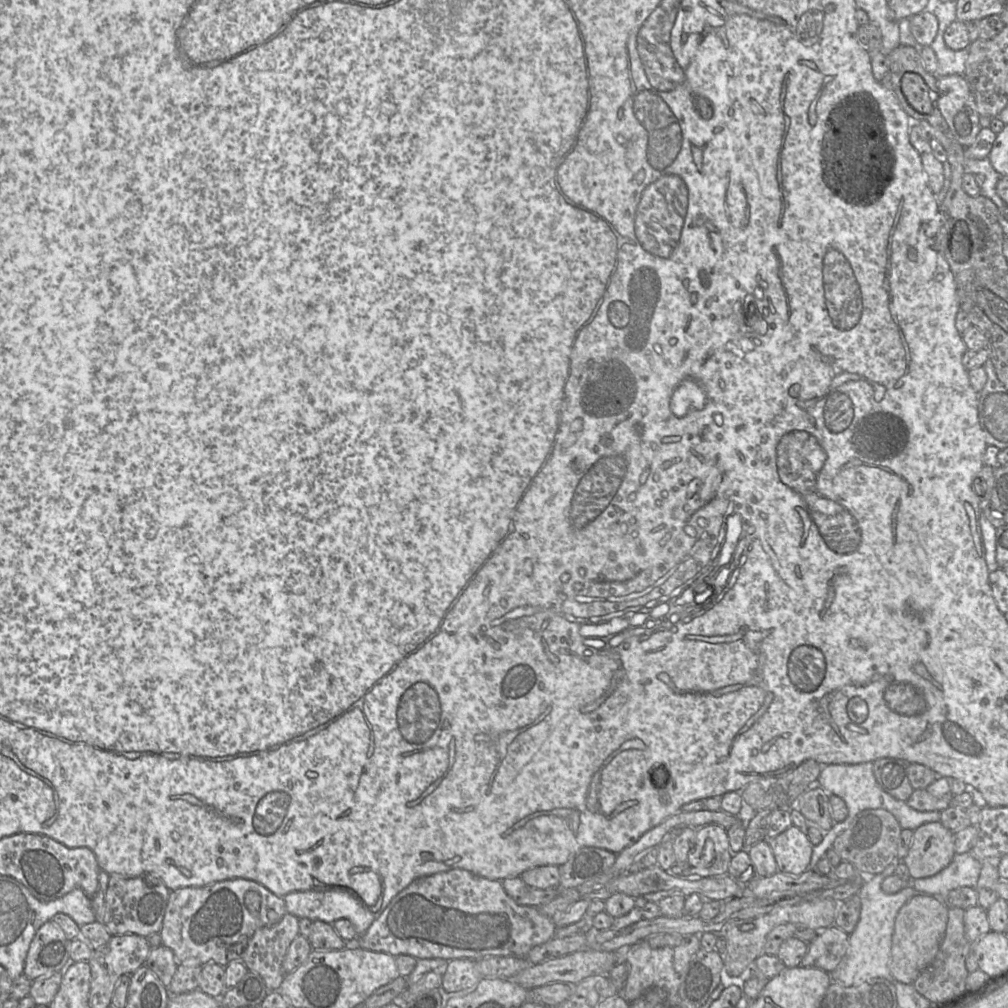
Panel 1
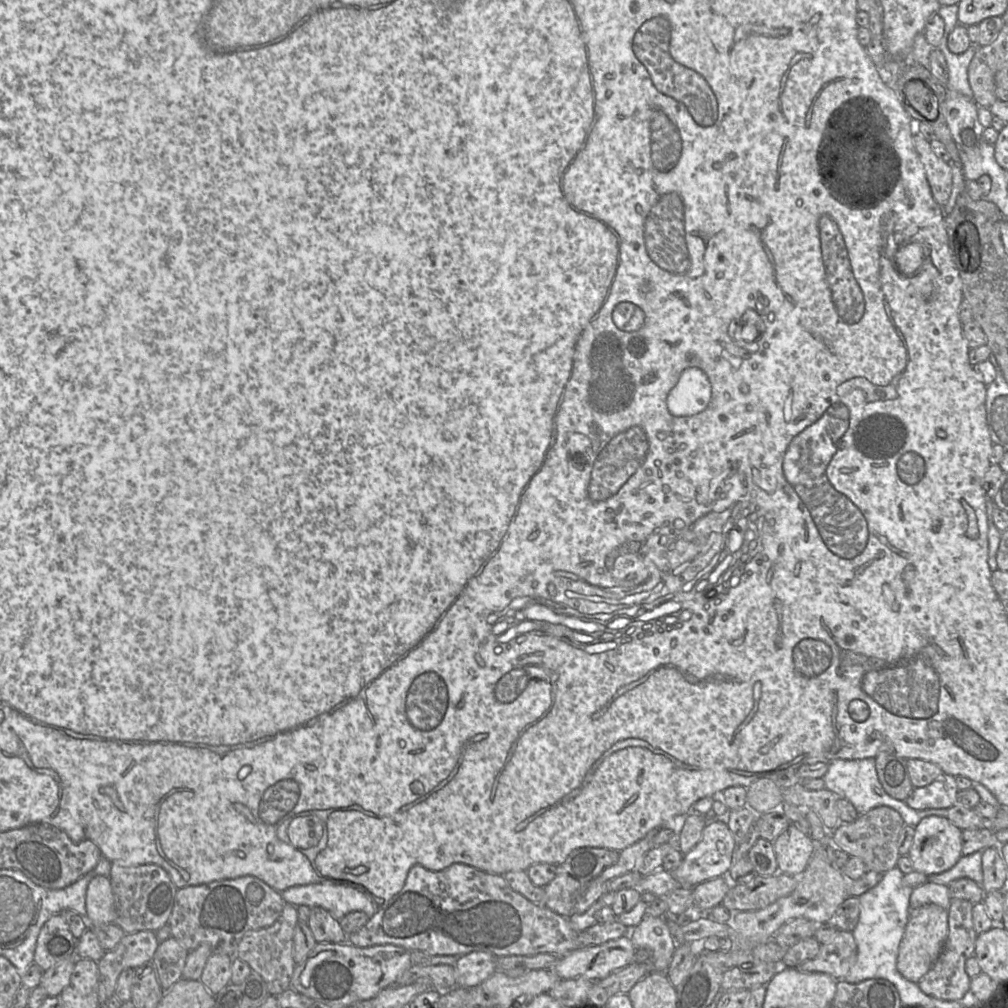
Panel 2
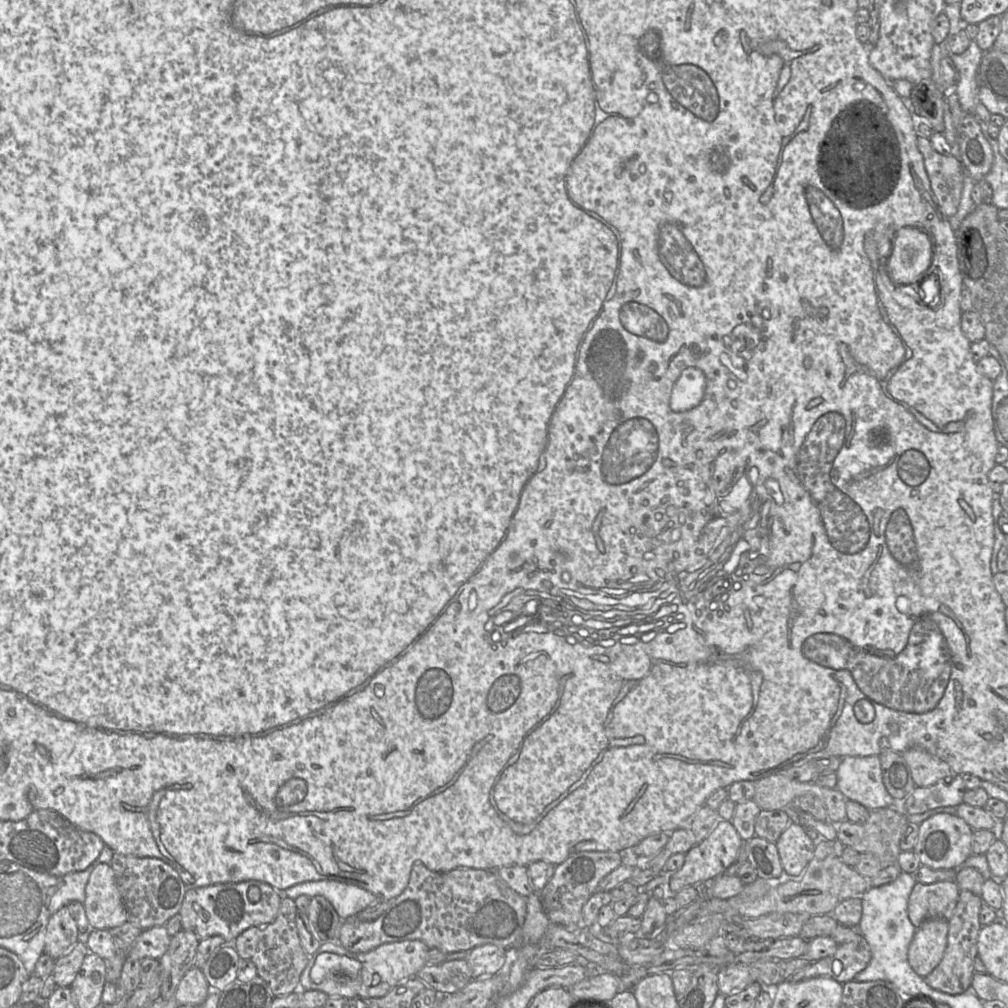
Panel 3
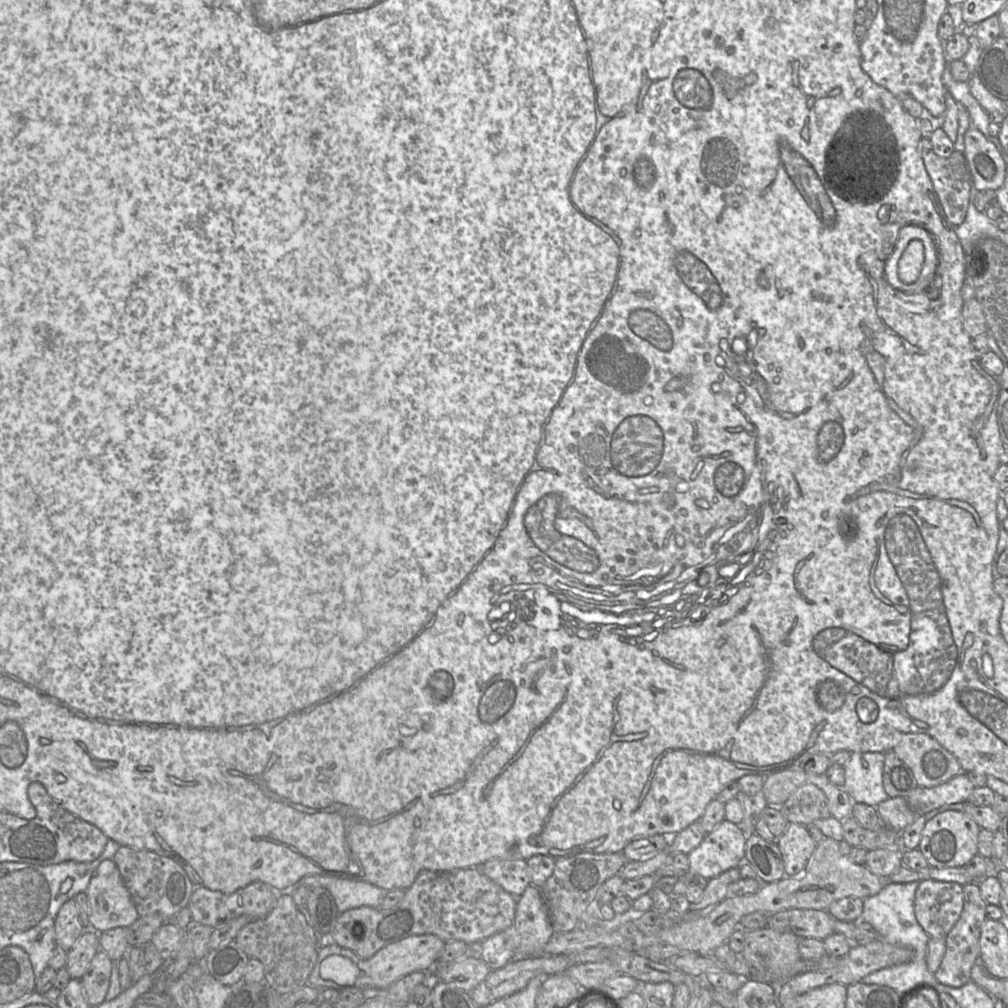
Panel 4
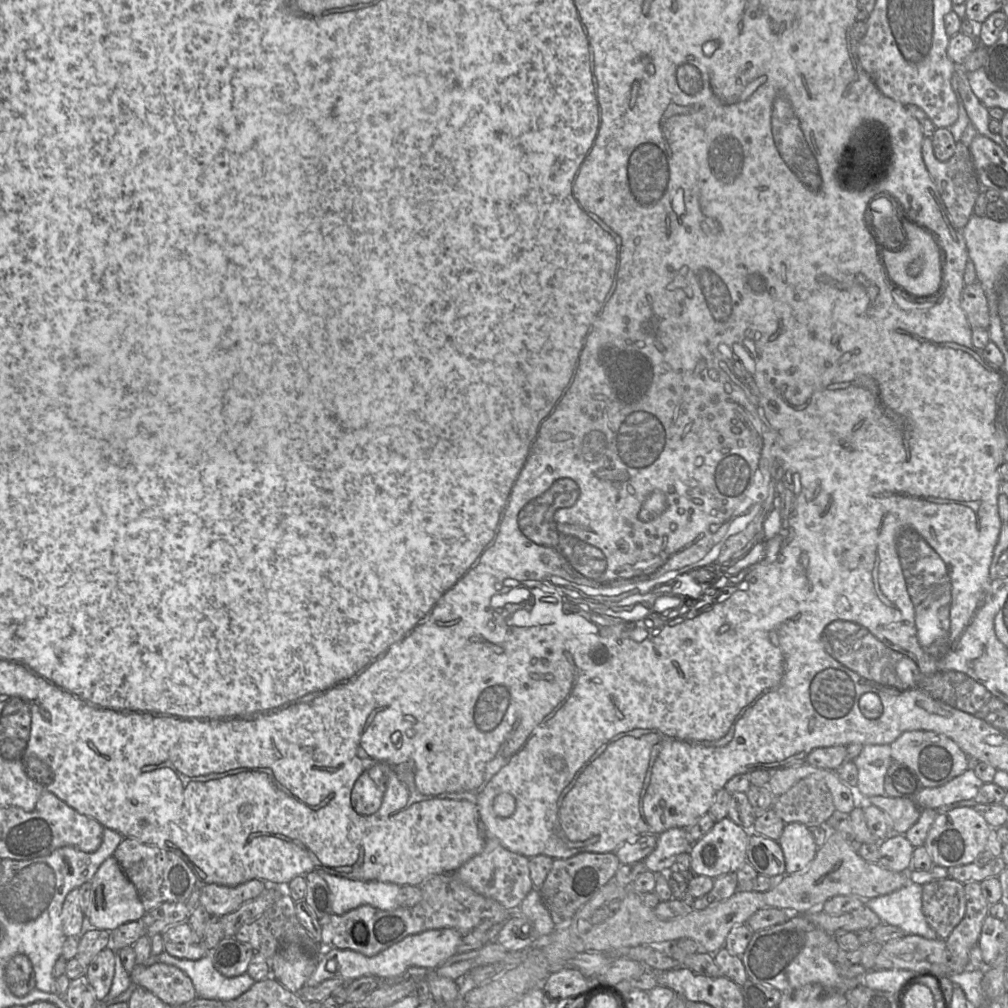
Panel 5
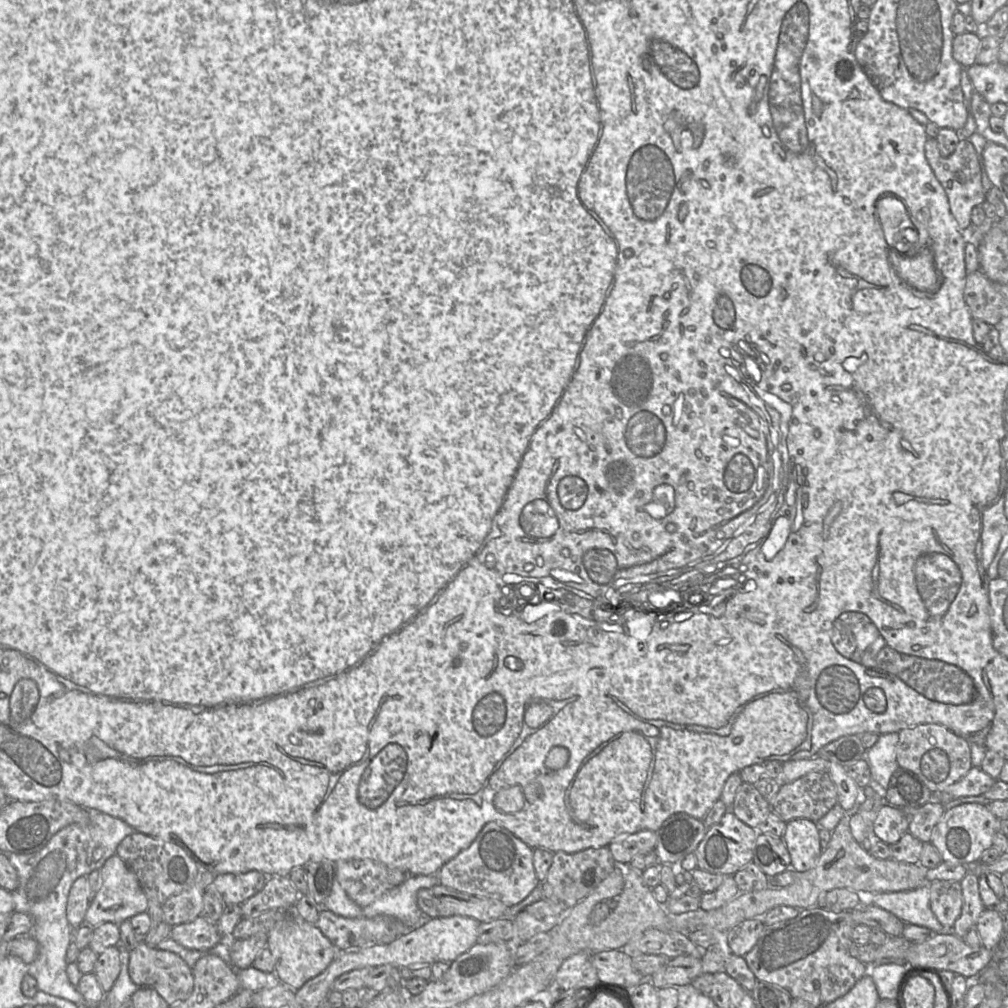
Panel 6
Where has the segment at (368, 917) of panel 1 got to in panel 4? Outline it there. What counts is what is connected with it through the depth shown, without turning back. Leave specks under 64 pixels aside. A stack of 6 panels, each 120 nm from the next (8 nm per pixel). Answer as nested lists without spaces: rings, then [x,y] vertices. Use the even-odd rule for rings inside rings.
[[[310,875],[296,884],[326,888],[333,896],[340,914],[361,906],[378,908],[388,892],[366,881],[324,875]]]

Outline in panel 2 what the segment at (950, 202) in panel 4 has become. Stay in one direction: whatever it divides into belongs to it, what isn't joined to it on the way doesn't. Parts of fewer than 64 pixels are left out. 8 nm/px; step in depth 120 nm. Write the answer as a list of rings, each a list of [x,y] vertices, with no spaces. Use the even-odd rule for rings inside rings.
[[[914,133],[913,142],[924,165],[933,198],[942,208],[947,203],[952,190],[952,169],[950,163],[938,158],[932,150],[930,142],[920,133]]]

